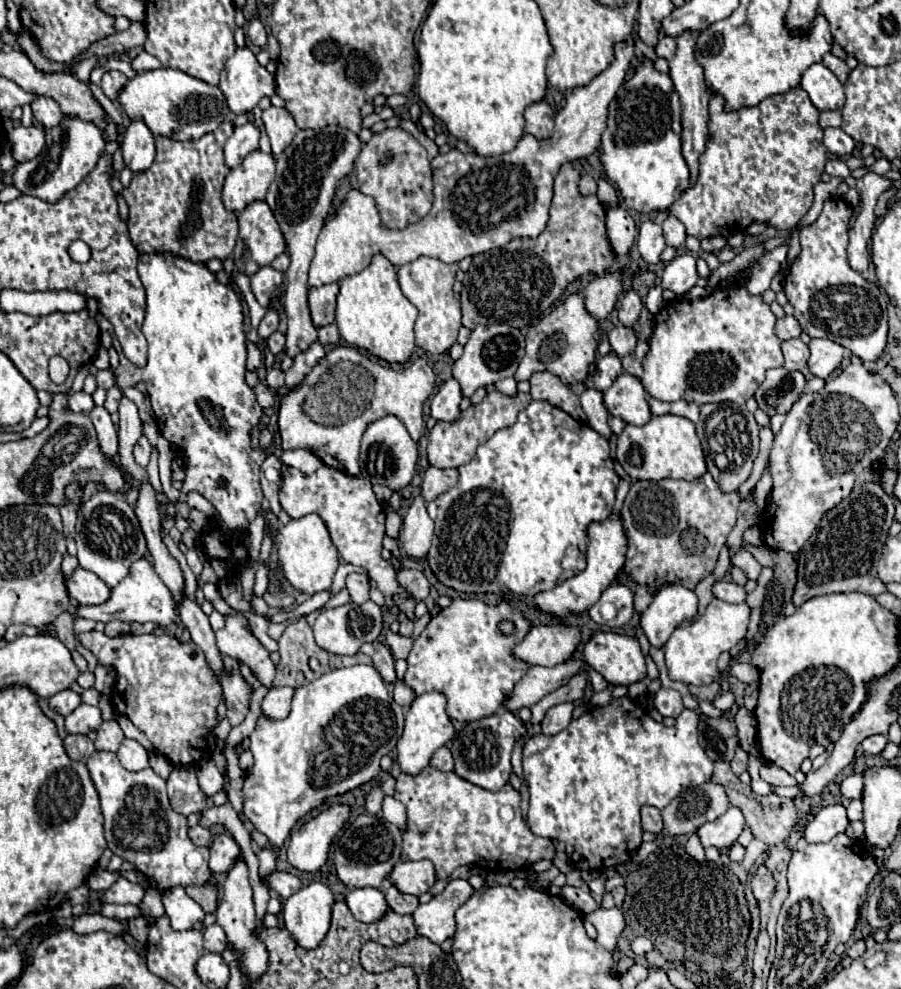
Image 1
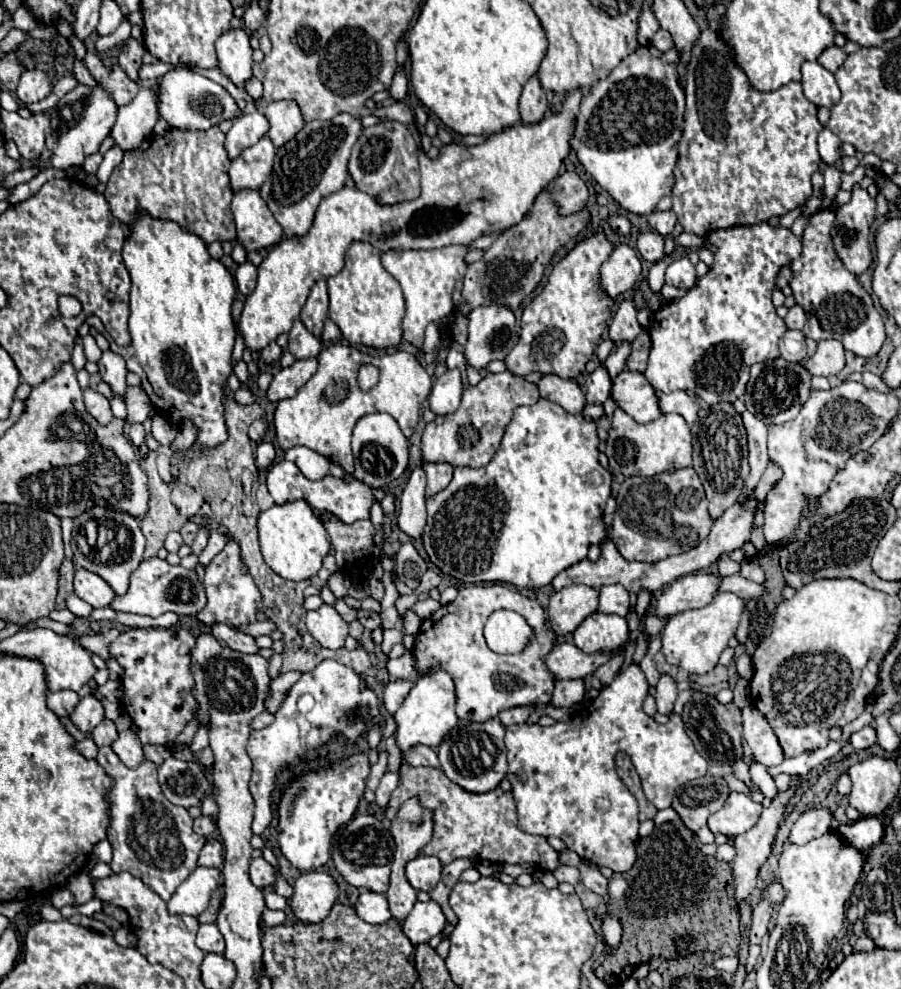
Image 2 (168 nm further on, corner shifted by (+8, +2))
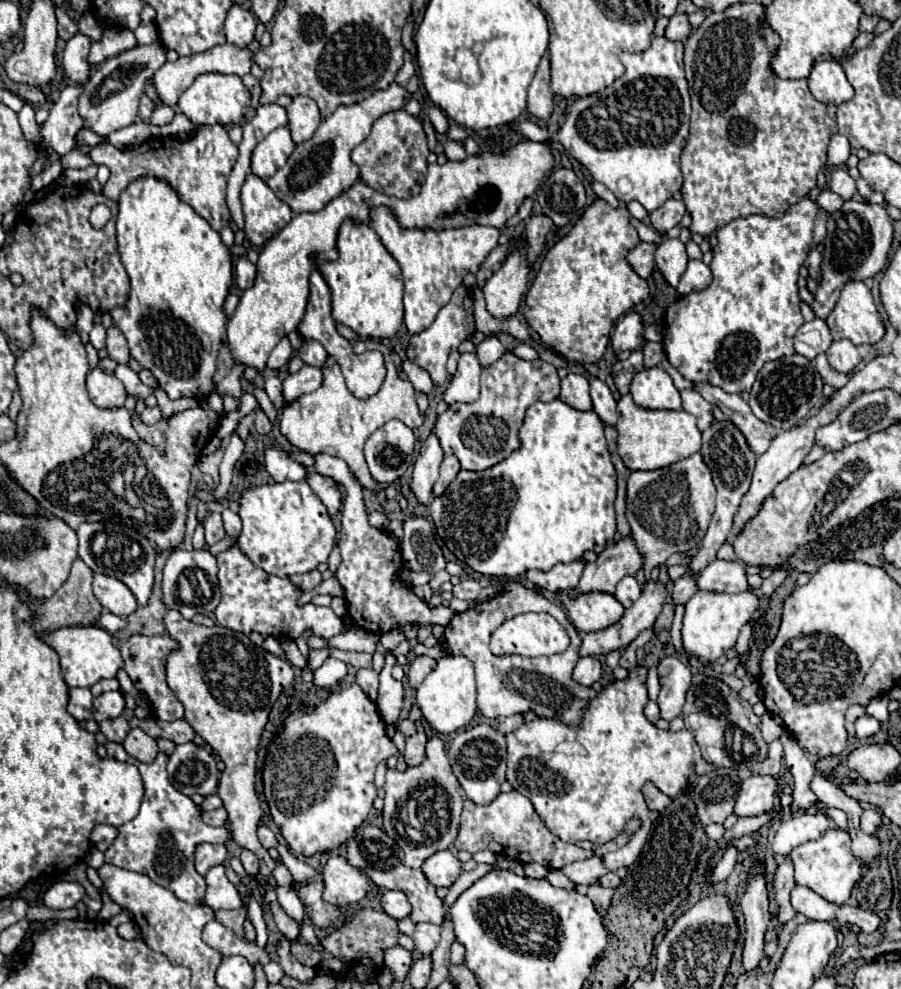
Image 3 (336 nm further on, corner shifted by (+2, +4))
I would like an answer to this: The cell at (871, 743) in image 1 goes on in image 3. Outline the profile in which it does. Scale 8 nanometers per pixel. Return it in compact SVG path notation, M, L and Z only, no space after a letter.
M861 716L855 722L855 734L859 740L867 740L879 732L879 722L873 716Z

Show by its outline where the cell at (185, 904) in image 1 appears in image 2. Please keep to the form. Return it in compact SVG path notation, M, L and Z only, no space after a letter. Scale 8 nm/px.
M197 868L171 896L167 902L171 914L191 914L199 916L203 910L207 910L209 900L219 884L221 872L217 868Z

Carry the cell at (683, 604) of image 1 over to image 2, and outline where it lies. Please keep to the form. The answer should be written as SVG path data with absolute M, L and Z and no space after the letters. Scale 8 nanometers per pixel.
M695 572L677 578L677 582L669 584L657 596L653 596L653 608L659 618L671 616L675 612L703 608L719 592L721 578L709 572Z

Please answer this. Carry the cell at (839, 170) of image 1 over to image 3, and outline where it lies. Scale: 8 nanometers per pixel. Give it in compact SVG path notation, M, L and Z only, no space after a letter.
M835 168L829 176L829 190L839 194L843 200L849 200L855 194L855 180L847 174L845 168Z

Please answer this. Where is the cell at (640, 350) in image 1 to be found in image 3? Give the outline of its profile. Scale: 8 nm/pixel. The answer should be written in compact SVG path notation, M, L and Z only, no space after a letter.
M645 342L643 346L643 354L645 354L645 368L653 368L663 360L663 344L661 342Z

